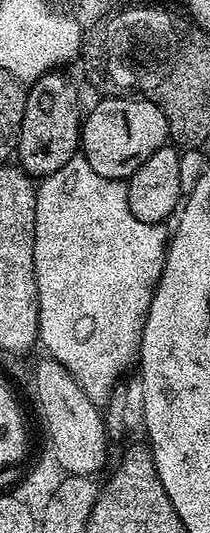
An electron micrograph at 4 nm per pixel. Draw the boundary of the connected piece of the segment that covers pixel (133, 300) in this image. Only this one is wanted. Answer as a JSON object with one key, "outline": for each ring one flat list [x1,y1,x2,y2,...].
{"outline":[[82,153,75,155,57,173,46,176,38,184,35,193,35,244,33,245,33,261,35,262,35,276,37,277,37,293,39,294,39,338,38,342,48,356,57,360,65,369,69,369,71,376,85,389,90,399,106,401,110,399,116,385,128,374,127,366,134,364,137,359,139,340,143,330,143,321,147,318,147,310,151,304,151,296,155,293,155,287,159,278,163,276,163,263,167,260,167,244,169,231,164,224,146,223,137,221,129,209,129,197,127,196,127,184,122,179,110,179,101,177,101,173,93,173,93,165]]}

